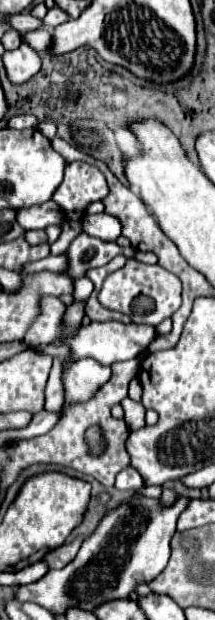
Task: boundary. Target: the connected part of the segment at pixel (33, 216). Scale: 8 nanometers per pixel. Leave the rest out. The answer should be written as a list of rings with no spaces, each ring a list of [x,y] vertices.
[[[49,200],[41,206],[29,206],[17,210],[17,222],[21,224],[23,230],[43,230],[51,224],[59,224],[63,220],[61,208]]]

